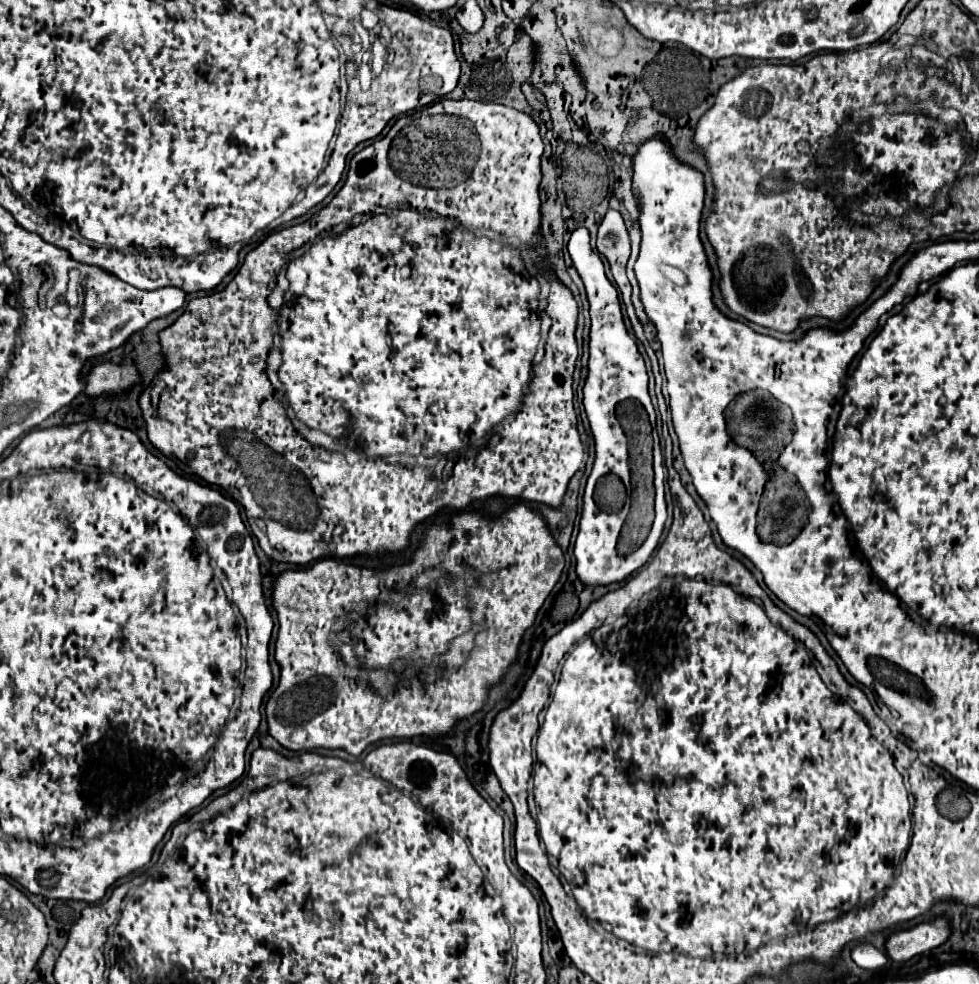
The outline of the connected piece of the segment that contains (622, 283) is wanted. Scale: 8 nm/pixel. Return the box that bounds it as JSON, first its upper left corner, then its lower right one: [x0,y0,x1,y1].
[597,209,633,319]

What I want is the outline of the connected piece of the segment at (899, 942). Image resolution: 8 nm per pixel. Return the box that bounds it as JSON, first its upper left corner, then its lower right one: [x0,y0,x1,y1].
[887,919,949,963]

